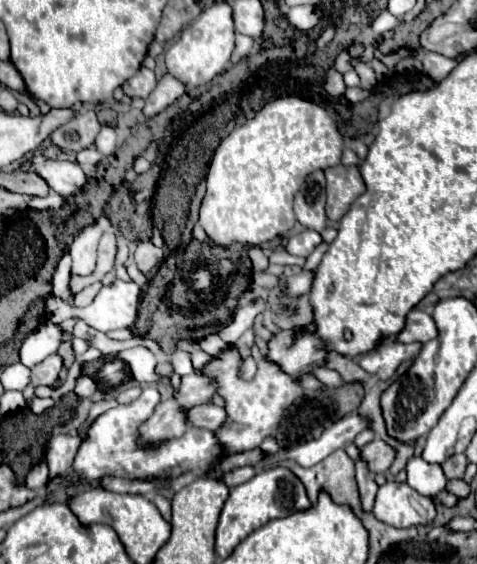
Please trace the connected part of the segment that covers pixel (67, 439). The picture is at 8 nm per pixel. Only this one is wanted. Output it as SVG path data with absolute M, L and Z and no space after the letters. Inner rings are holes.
M57 434L49 438L47 444L47 464L51 478L57 474L65 474L69 466L73 464L73 458L77 454L77 446L81 446L79 436L69 436L69 434Z

